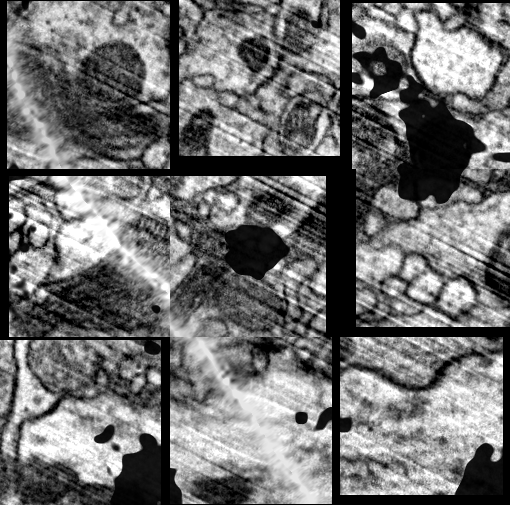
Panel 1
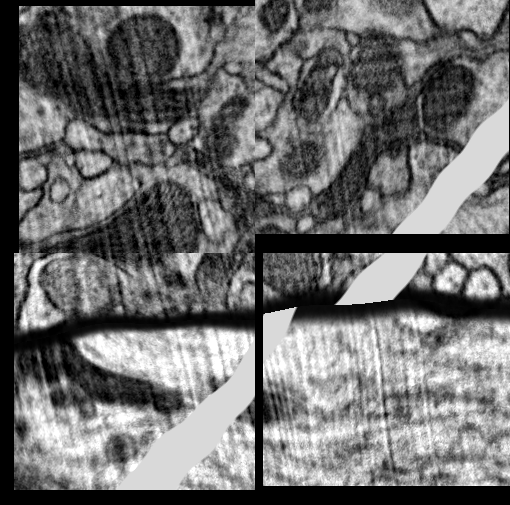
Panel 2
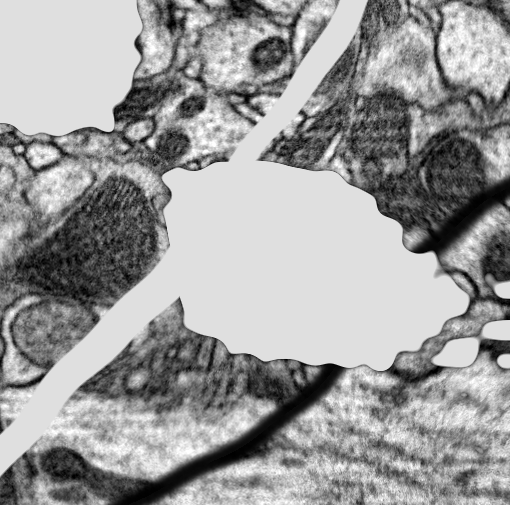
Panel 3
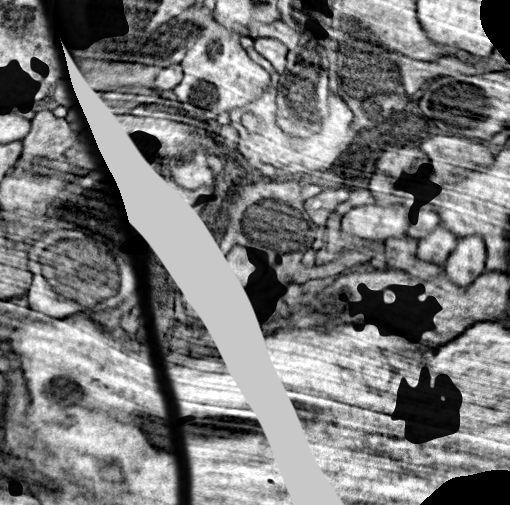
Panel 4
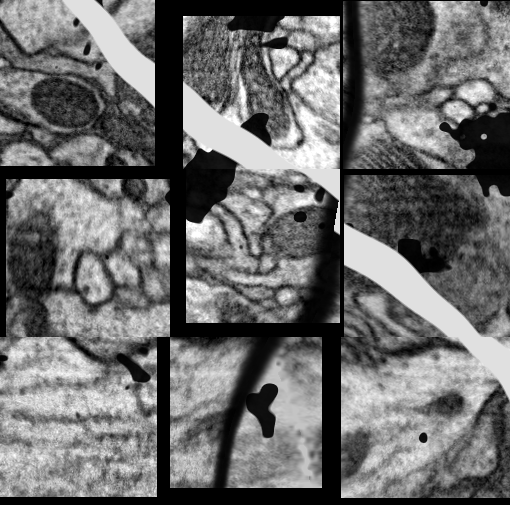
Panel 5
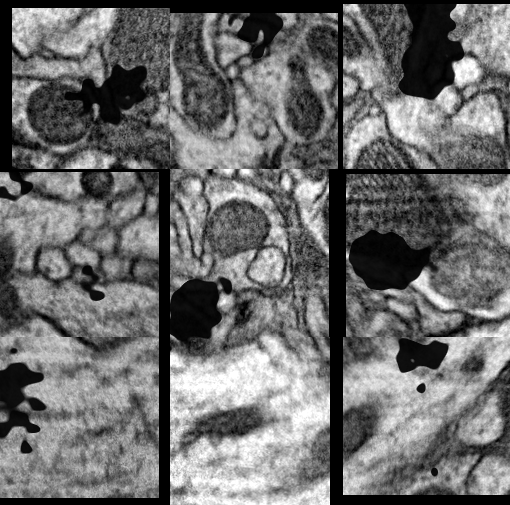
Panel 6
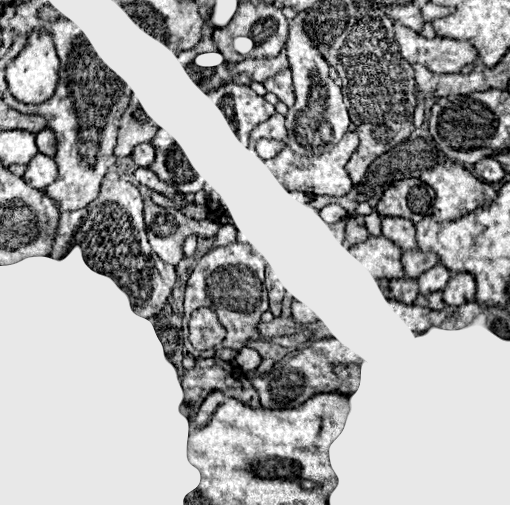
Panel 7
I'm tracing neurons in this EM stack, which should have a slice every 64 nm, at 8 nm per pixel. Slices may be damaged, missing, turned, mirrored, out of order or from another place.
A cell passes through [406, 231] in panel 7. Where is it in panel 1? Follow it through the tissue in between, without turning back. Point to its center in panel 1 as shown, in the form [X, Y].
[375, 221]

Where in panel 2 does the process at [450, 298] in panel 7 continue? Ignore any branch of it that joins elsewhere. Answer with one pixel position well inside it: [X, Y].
[482, 290]

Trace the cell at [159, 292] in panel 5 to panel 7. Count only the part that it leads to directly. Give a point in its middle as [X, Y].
[405, 290]

